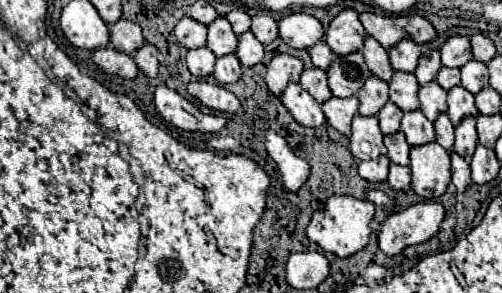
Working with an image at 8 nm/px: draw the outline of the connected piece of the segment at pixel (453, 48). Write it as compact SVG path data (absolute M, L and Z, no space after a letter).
M462 35L450 37L440 49L440 57L444 67L458 67L458 69L468 61L472 61L472 49L470 49L468 37L462 37Z

